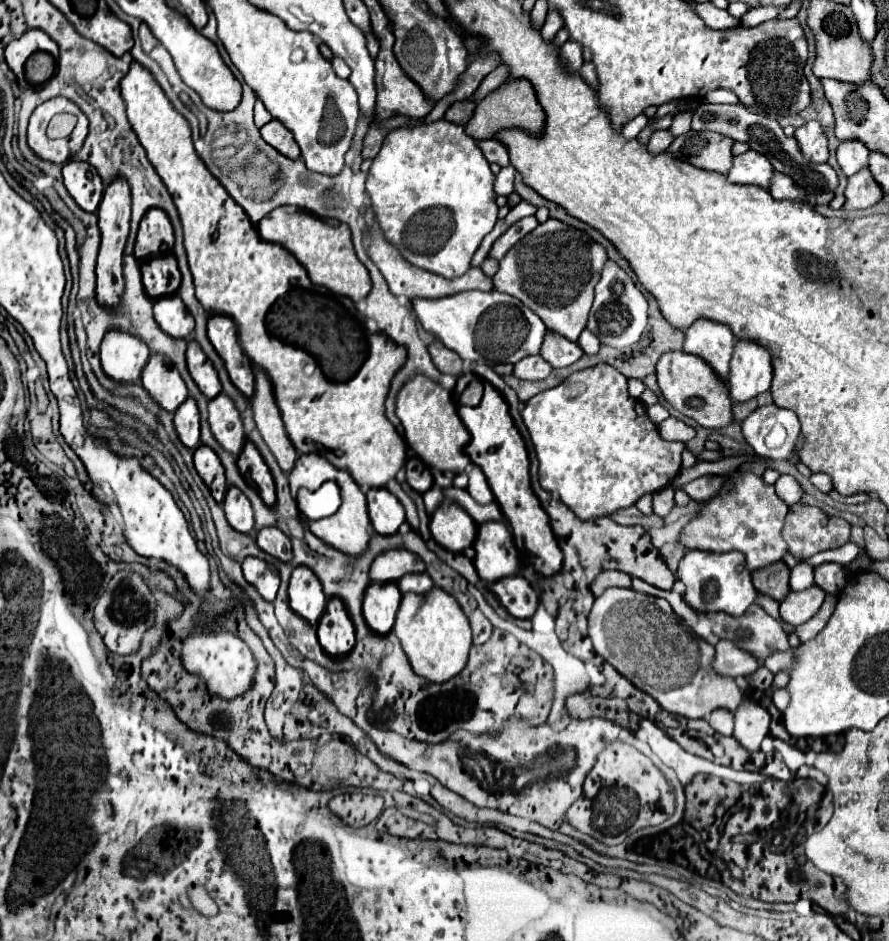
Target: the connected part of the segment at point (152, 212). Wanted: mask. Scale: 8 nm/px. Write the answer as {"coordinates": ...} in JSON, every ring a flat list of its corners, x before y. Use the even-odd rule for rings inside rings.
{"coordinates":[[149,209,139,223,135,239,135,257,145,261,151,257,165,257,173,251,173,227,161,209]]}

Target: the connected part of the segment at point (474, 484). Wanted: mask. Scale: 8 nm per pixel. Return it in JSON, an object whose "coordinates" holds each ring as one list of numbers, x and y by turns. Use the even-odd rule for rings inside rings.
{"coordinates":[[469,465,467,467,467,475,469,475,469,485,467,485,467,491,469,495,479,501,479,503,491,503,493,501,493,493,487,485,487,479,483,475,483,471,477,467,477,465]]}

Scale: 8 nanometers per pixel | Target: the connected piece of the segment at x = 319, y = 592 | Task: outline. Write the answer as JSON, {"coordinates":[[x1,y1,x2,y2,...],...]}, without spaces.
{"coordinates":[[295,567,291,573,287,595,289,595,289,607,299,617,303,617,309,625,319,623,319,617,327,605,327,597,317,577,313,577,313,571,305,567]]}

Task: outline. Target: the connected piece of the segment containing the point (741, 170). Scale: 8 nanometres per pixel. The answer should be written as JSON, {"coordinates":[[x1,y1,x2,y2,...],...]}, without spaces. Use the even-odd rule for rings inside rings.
{"coordinates":[[749,149,743,155,737,155,733,159,733,167,727,173,727,179,731,183,739,185,759,185,763,189,769,189,773,177,773,165,767,161,765,155]]}

